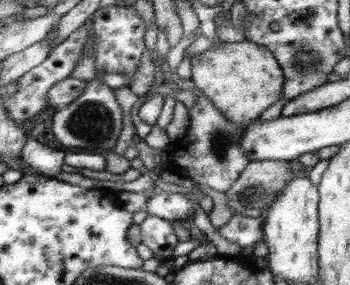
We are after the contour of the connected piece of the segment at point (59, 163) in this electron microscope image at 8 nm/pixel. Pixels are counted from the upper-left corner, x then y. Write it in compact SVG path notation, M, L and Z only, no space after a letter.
M29 136L21 152L24 163L40 175L54 178L63 171L65 152L50 148L32 136Z

